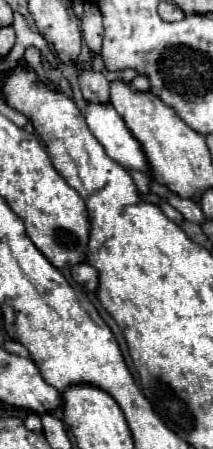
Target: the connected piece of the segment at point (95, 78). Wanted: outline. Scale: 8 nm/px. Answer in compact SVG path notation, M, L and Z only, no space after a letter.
M85 71L79 75L79 87L89 103L109 103L109 83L97 71Z

